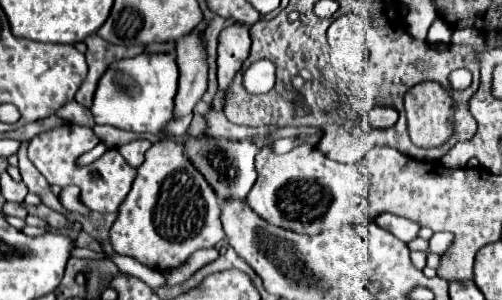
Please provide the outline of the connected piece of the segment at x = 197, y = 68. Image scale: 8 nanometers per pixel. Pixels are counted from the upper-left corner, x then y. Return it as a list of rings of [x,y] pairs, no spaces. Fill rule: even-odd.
[[[204,18],[192,32],[176,40],[176,54],[178,54],[176,64],[180,68],[180,84],[174,114],[178,114],[178,118],[182,114],[192,112],[192,108],[208,88],[208,62],[206,62],[208,54],[202,42],[206,26],[208,20]]]

